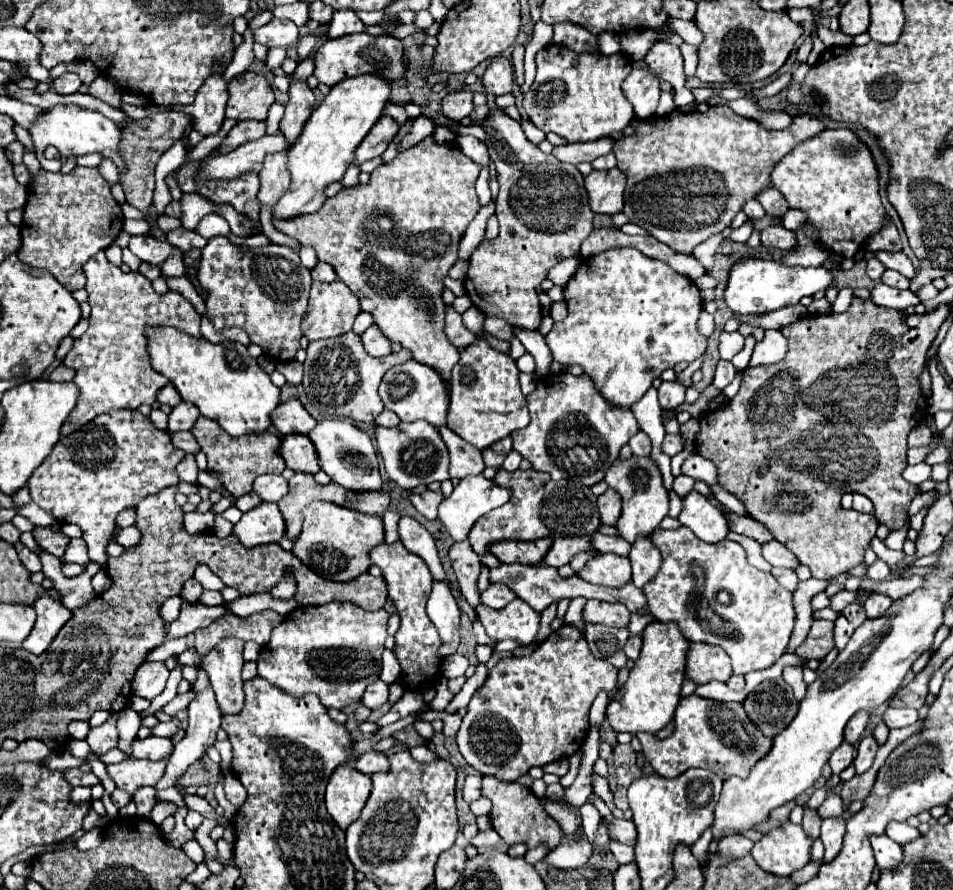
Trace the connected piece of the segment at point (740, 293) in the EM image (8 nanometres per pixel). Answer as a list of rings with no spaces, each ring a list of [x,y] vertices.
[[[739,258],[729,270],[723,298],[725,298],[725,306],[731,312],[739,312],[739,314],[769,312],[797,304],[803,296],[813,296],[819,290],[827,290],[831,284],[833,284],[833,276],[823,266],[803,268],[803,266],[785,266],[781,260],[773,260],[773,258]]]

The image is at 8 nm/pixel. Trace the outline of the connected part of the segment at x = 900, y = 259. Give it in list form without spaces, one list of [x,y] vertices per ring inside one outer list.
[[[877,250],[873,252],[873,256],[885,266],[885,268],[891,268],[891,270],[897,270],[901,274],[905,274],[909,280],[915,276],[915,268],[911,264],[911,260],[903,254],[903,252],[887,252],[887,250]]]

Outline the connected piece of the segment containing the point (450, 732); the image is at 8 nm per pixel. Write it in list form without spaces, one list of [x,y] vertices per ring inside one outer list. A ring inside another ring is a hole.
[[[430,710],[417,716],[417,720],[423,721],[436,719],[441,719],[445,722],[443,734],[445,734],[447,738],[455,738],[455,736],[457,736],[457,730],[459,730],[459,726],[461,726],[461,716],[459,716],[459,714],[447,714],[445,711],[437,712]]]

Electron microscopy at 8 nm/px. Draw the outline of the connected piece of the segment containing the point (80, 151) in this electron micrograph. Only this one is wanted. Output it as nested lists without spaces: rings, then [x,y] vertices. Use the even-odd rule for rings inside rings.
[[[57,104],[55,108],[47,110],[45,116],[41,120],[37,120],[29,132],[35,142],[37,158],[41,158],[41,154],[47,146],[55,146],[59,150],[59,154],[65,158],[85,156],[85,154],[95,152],[95,154],[101,154],[103,160],[111,160],[117,166],[119,174],[125,174],[125,170],[127,170],[123,154],[121,154],[121,130],[113,120],[105,118],[99,112],[85,110],[75,104]]]

